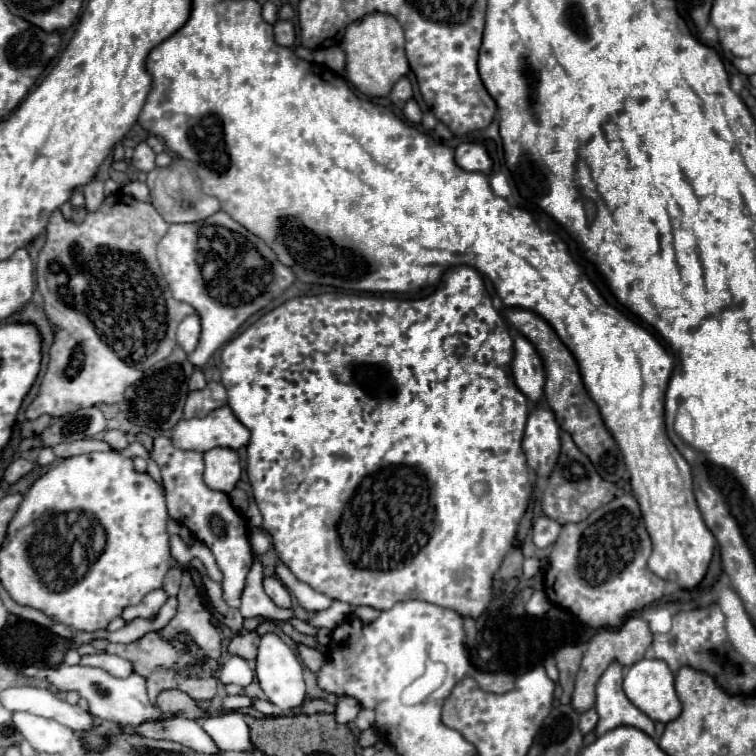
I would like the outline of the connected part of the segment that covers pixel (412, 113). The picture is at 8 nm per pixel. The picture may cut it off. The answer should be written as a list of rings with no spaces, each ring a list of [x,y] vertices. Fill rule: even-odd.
[[[409,99],[409,101],[407,101],[403,113],[405,113],[405,117],[407,117],[411,123],[419,123],[421,117],[423,117],[423,111],[419,109],[419,105],[417,105],[415,99]]]

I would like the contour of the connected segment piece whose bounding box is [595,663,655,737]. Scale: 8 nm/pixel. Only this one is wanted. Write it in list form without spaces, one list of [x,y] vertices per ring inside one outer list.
[[[611,663],[597,683],[597,699],[595,699],[595,709],[599,715],[599,723],[595,729],[597,737],[601,737],[605,729],[615,729],[617,725],[637,725],[637,729],[649,733],[649,737],[655,737],[653,721],[625,697],[621,683],[623,683],[623,667],[619,663]]]

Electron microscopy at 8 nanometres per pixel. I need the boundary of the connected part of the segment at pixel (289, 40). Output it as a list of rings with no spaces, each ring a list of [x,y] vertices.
[[[277,21],[275,23],[275,41],[277,41],[277,45],[285,45],[285,47],[293,45],[295,31],[293,31],[291,21]]]

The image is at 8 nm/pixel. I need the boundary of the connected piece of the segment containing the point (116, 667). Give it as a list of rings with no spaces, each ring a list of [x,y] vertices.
[[[109,653],[83,655],[81,663],[83,665],[95,665],[113,677],[129,677],[129,673],[133,673],[133,665],[127,659],[117,657],[117,655],[109,655]]]

